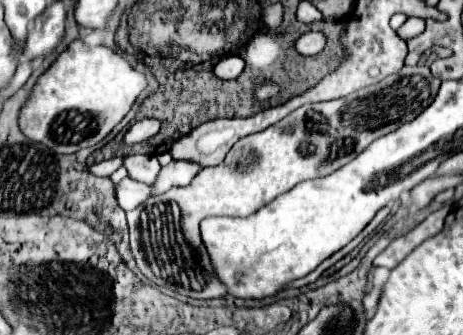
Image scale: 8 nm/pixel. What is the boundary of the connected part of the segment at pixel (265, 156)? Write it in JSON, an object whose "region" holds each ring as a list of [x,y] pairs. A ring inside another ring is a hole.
{"region":[[[405,66],[399,74],[387,76],[379,84],[373,84],[369,88],[363,88],[351,96],[331,100],[331,102],[319,102],[319,104],[305,104],[291,112],[281,122],[269,126],[263,132],[251,134],[241,138],[227,154],[223,164],[203,168],[189,186],[185,188],[173,188],[165,194],[149,198],[139,208],[127,212],[127,222],[131,230],[131,252],[137,260],[139,270],[155,282],[157,286],[169,288],[177,294],[189,296],[189,298],[221,298],[225,296],[225,284],[213,274],[213,262],[209,258],[209,252],[205,250],[205,244],[201,242],[199,224],[207,216],[251,216],[261,206],[275,200],[279,194],[289,192],[293,186],[297,186],[303,180],[327,176],[333,170],[345,166],[345,162],[351,162],[359,152],[363,152],[373,140],[377,140],[383,134],[389,134],[399,128],[399,124],[413,120],[419,116],[437,96],[441,86],[441,80],[435,78],[427,66],[409,68]]]}

